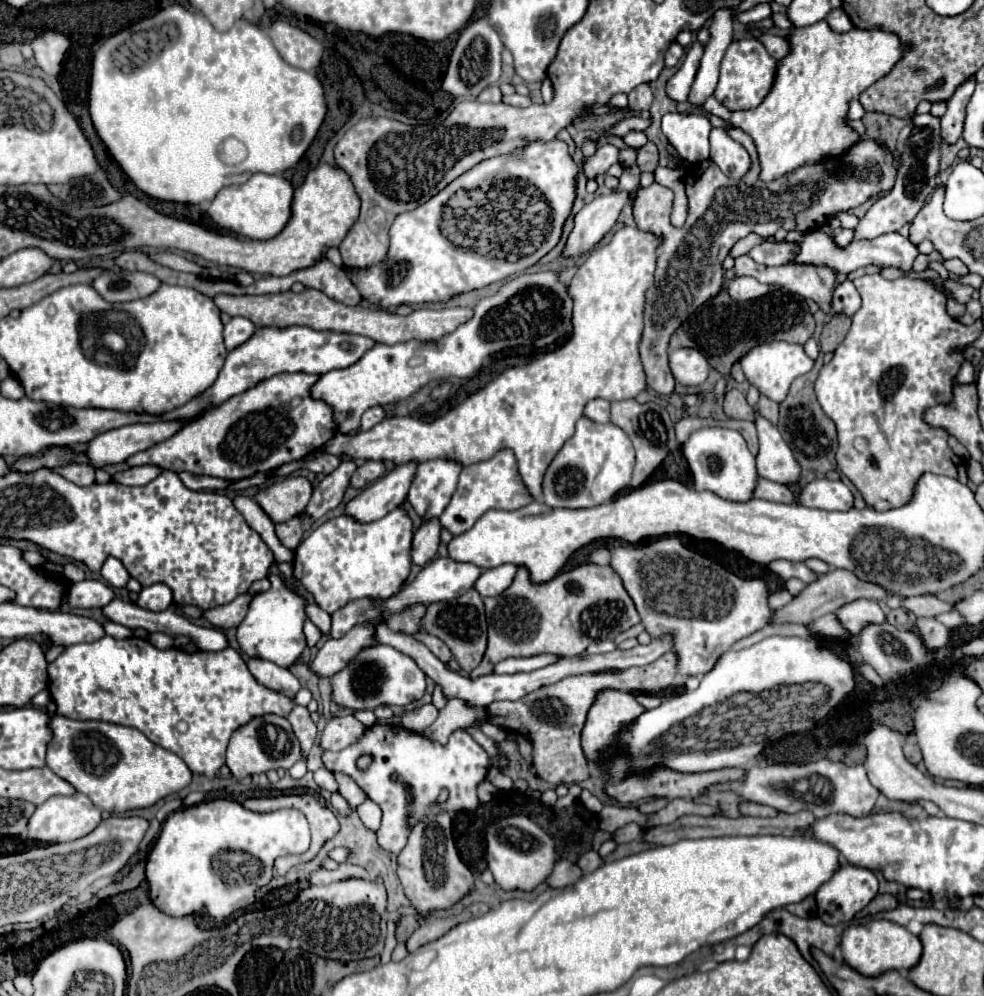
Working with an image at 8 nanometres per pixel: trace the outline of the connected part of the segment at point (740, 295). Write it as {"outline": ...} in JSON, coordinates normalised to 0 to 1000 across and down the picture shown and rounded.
{"outline":[[[745,278],[745,280],[737,282],[735,290],[741,294],[741,298],[745,302],[761,302],[761,300],[775,298],[777,294],[786,292],[788,288],[775,286],[775,284],[771,284],[769,280],[763,280],[763,278]]]}

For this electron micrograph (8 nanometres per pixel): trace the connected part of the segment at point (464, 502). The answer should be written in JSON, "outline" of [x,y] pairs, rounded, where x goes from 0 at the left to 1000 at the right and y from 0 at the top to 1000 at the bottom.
{"outline":[[[509,451],[495,463],[487,463],[487,465],[471,469],[471,473],[466,477],[464,493],[458,499],[452,513],[448,515],[446,523],[460,537],[468,537],[475,531],[479,531],[481,525],[497,511],[519,511],[519,513],[523,513],[527,509],[534,509],[540,503],[542,503],[542,499],[536,493],[534,485],[529,483],[529,477],[525,473],[525,461],[523,461],[521,453]]]}

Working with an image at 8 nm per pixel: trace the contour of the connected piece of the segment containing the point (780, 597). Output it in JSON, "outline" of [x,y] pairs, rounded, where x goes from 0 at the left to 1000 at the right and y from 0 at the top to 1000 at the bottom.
{"outline":[[[788,593],[788,595],[784,595],[784,599],[782,599],[782,607],[786,609],[786,611],[792,611],[792,609],[798,609],[802,603],[804,603],[806,599],[802,597],[802,593]]]}

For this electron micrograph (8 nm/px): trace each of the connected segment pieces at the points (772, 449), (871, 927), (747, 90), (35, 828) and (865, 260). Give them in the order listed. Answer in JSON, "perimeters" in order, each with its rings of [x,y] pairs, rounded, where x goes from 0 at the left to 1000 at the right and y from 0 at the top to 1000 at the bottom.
{"perimeters":[[[[767,411],[767,429],[771,439],[769,475],[788,485],[810,485],[814,469],[806,459],[806,453],[790,433],[790,429],[775,421]]],[[[889,923],[879,929],[863,929],[855,939],[855,955],[857,955],[857,963],[861,969],[865,969],[877,979],[887,981],[901,973],[922,975],[930,971],[936,963],[936,945],[932,939],[926,939],[920,931],[908,925]]],[[[751,39],[745,41],[735,59],[733,59],[733,73],[731,73],[731,83],[727,87],[725,97],[737,105],[743,111],[751,111],[751,109],[767,109],[771,107],[771,103],[775,103],[775,99],[779,97],[779,93],[786,87],[788,81],[788,71],[790,71],[790,59],[786,59],[779,49],[775,47],[775,43],[771,39]]],[[[76,796],[72,800],[52,800],[46,806],[38,808],[36,816],[29,822],[27,834],[29,840],[42,846],[60,846],[60,844],[76,844],[80,840],[86,840],[92,836],[105,822],[105,814],[88,802],[84,796]]],[[[824,232],[818,236],[814,244],[814,254],[808,258],[808,264],[824,264],[824,266],[840,266],[845,270],[851,270],[855,274],[865,274],[879,266],[893,266],[893,268],[910,268],[914,272],[928,272],[928,262],[934,256],[932,248],[914,234],[899,234],[891,240],[883,242],[867,242],[859,250],[853,250],[836,232]]]]}

